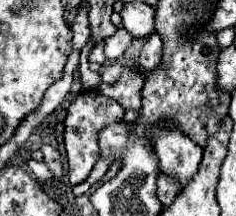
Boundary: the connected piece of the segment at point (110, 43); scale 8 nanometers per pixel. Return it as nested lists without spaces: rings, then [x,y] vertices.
[[[119,27],[117,33],[107,37],[107,41],[105,41],[105,57],[109,61],[119,59],[125,53],[125,49],[131,45],[131,41],[133,41],[133,37],[123,27]]]

